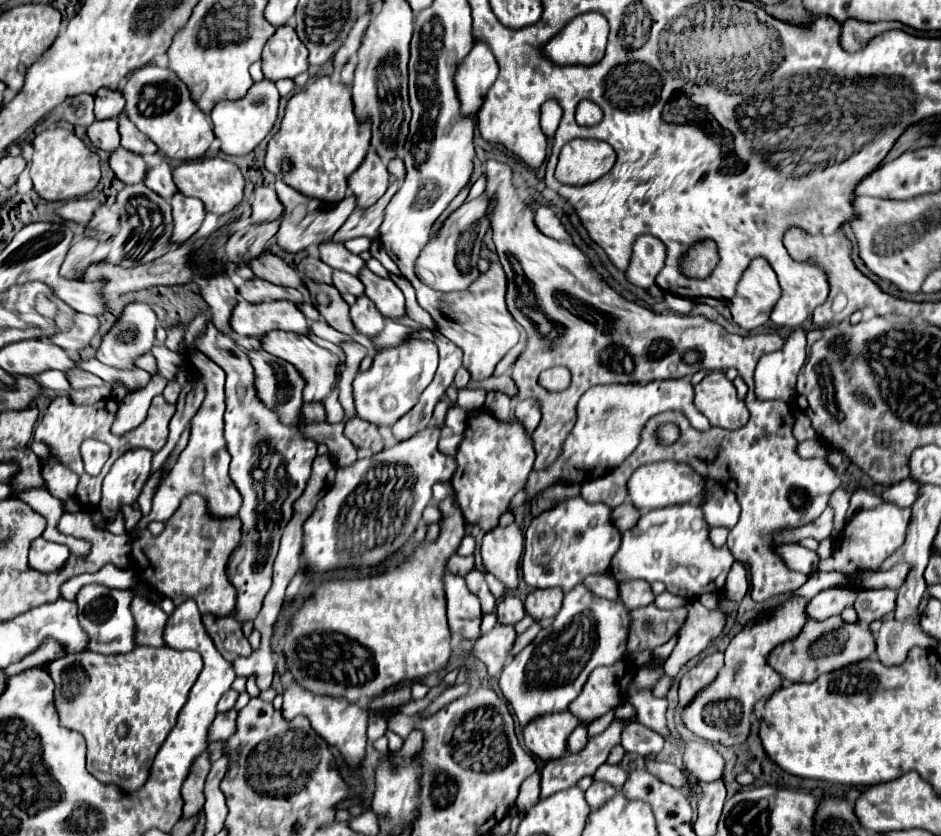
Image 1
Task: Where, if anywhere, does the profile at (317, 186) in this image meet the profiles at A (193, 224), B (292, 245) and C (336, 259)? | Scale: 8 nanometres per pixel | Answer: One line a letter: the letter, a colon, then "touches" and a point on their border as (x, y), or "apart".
A: apart
B: touches (309, 196)
C: apart

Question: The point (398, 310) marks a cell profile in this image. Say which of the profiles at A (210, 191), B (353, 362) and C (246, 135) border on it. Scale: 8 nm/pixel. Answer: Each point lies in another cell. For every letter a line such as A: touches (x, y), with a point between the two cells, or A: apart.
A: apart
B: apart
C: apart

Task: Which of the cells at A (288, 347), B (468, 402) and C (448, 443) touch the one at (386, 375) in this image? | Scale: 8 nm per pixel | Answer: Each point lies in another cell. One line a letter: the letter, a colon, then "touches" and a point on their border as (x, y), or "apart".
A: apart
B: apart
C: apart

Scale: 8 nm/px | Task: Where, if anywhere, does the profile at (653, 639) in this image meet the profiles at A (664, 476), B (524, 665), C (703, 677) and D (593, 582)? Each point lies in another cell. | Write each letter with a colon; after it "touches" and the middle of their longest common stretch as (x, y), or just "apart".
A: apart
B: touches (628, 633)
C: apart
D: apart

